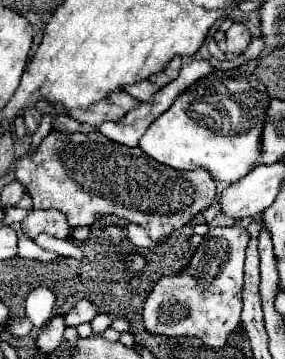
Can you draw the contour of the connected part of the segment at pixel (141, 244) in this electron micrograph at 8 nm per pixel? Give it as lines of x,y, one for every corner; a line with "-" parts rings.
128,224
128,226
126,226
126,236
128,236
128,240
130,240
134,246
138,246
138,248
152,248
152,246
154,246
154,242
148,240
146,230
144,230
142,226
138,226
138,224

